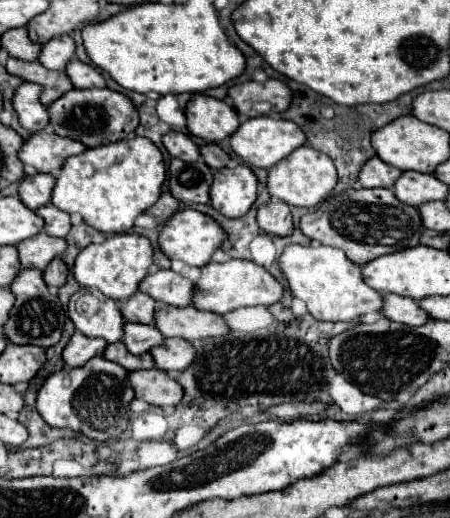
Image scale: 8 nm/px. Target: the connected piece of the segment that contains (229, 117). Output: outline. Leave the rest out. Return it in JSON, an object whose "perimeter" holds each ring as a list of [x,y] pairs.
{"perimeter":[[[192,95],[184,115],[188,133],[208,143],[220,143],[240,125],[238,113],[228,103],[208,95]]]}

